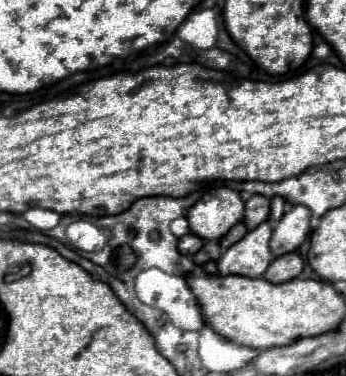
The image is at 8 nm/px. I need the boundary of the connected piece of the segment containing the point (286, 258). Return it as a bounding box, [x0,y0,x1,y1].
[264,252,304,284]

